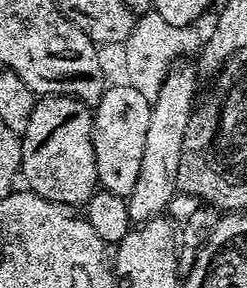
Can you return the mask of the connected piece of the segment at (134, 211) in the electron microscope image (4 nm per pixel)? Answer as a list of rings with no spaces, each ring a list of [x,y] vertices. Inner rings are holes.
[[[174,66],[162,83],[157,99],[152,102],[151,122],[147,124],[147,142],[143,148],[143,162],[139,165],[139,181],[127,196],[127,211],[134,224],[146,223],[166,214],[169,203],[178,194],[179,153],[183,153],[183,133],[191,117],[197,95],[199,72],[196,66]]]

